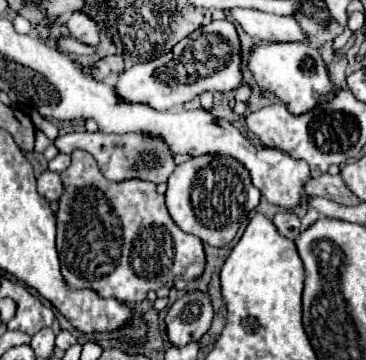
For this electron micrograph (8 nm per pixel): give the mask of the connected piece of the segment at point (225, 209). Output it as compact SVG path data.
M223 155L193 157L175 167L167 181L167 209L173 221L185 231L199 237L203 243L213 247L225 247L237 235L245 215L259 207L261 193L251 185L251 175L239 161Z

